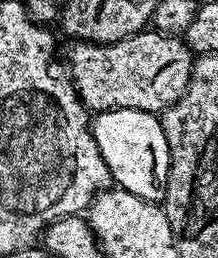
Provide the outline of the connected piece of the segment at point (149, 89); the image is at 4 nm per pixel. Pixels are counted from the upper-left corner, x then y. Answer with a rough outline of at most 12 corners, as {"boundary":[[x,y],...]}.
{"boundary":[[142,31],[70,46],[68,76],[94,114],[160,115],[185,94],[194,53]]}

